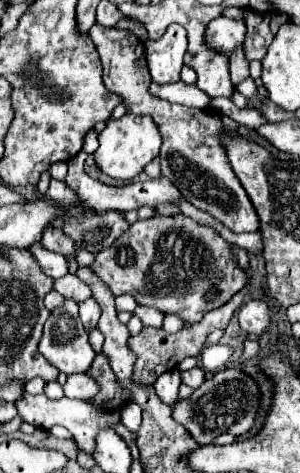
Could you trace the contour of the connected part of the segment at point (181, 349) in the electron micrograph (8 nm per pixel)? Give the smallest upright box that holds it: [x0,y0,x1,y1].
[128,280,250,384]

